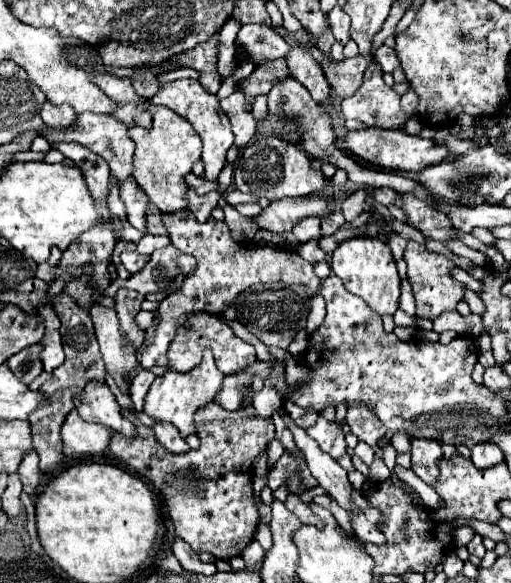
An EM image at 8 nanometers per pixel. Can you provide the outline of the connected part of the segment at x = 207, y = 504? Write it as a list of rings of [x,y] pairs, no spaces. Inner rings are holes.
[[[253,387],[247,389],[245,401],[239,411],[229,413],[217,401],[207,403],[195,414],[197,436],[201,447],[197,451],[187,451],[183,455],[169,453],[153,435],[153,429],[145,427],[133,411],[123,409],[123,415],[131,419],[137,427],[135,439],[125,439],[121,433],[113,433],[109,449],[133,467],[141,477],[153,481],[161,491],[165,505],[169,509],[175,535],[191,545],[195,553],[211,553],[215,559],[229,561],[243,553],[247,543],[253,539],[259,513],[253,501],[253,477],[251,463],[273,439],[273,423],[259,415],[249,417],[245,405],[255,397]]]

